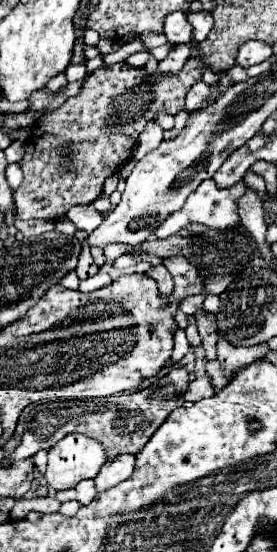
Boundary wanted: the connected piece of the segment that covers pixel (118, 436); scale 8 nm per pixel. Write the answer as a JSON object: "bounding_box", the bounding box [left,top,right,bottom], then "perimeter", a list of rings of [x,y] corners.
{"bounding_box":[75,366,187,456],"perimeter":[[[173,366],[165,378],[159,378],[155,384],[141,392],[123,392],[107,398],[95,398],[95,402],[99,402],[99,410],[95,410],[95,414],[83,414],[83,418],[75,422],[75,432],[99,440],[109,452],[109,456],[123,452],[137,454],[149,442],[155,430],[167,420],[167,416],[175,408],[183,406],[187,384],[187,370],[183,366]]]}

